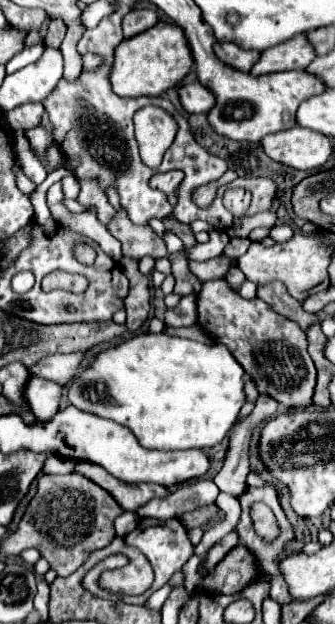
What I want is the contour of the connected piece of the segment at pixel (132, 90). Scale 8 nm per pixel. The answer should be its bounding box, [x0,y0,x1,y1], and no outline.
[110,20,192,98]

